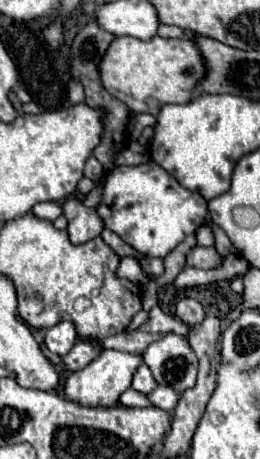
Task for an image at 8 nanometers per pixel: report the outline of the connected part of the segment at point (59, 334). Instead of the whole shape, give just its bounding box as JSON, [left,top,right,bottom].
[44,322,76,356]

